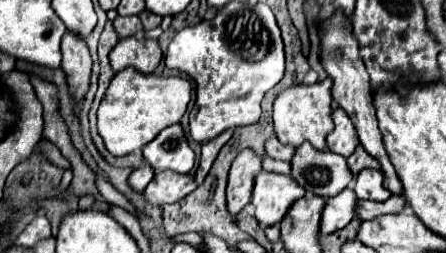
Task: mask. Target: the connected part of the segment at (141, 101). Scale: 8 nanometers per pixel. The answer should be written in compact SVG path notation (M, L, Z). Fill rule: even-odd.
M123 69L117 73L97 111L99 135L111 155L129 155L143 145L151 143L163 129L181 121L191 101L191 85L181 77L157 77L141 75L135 69Z

